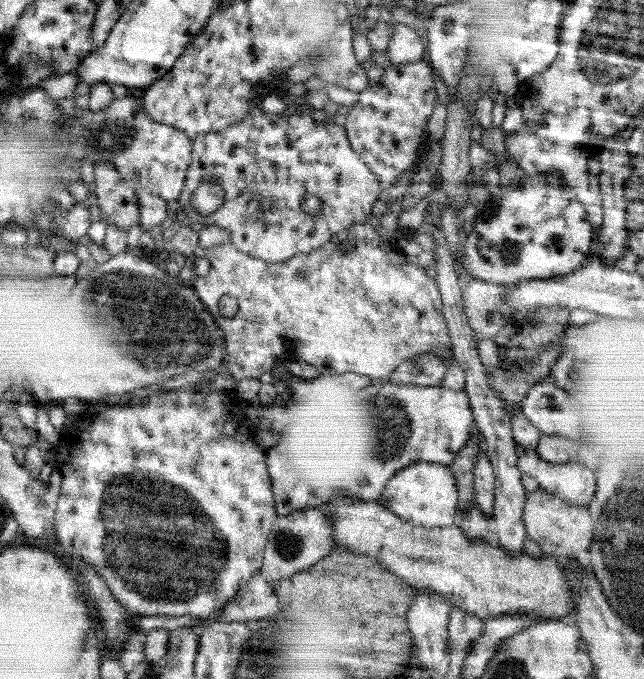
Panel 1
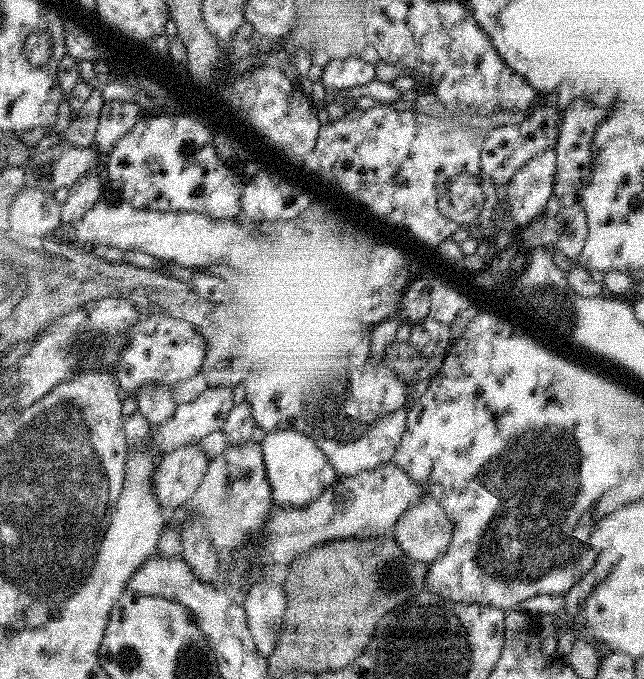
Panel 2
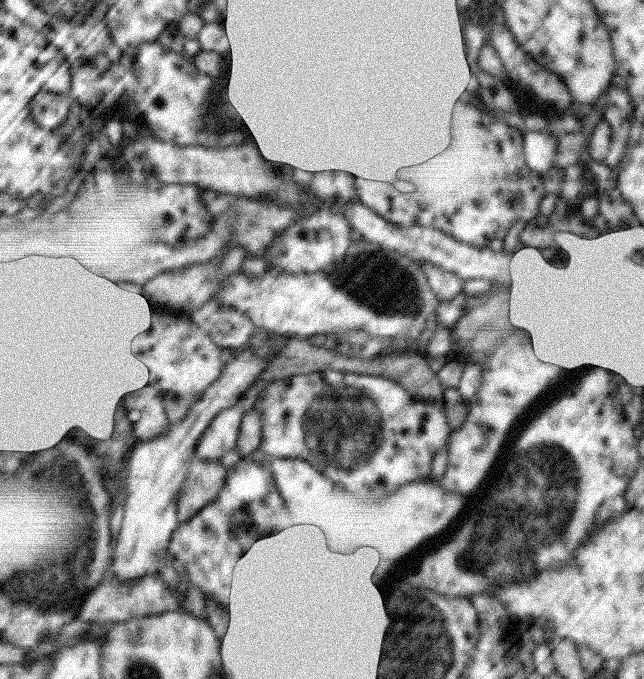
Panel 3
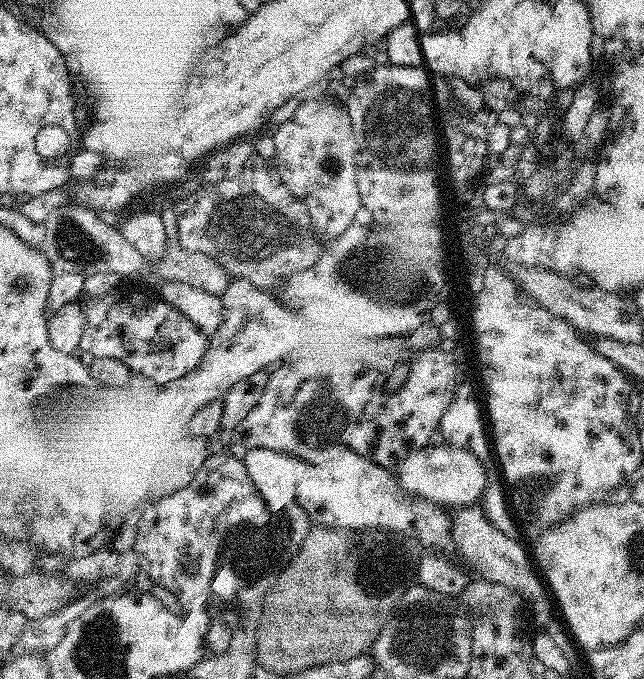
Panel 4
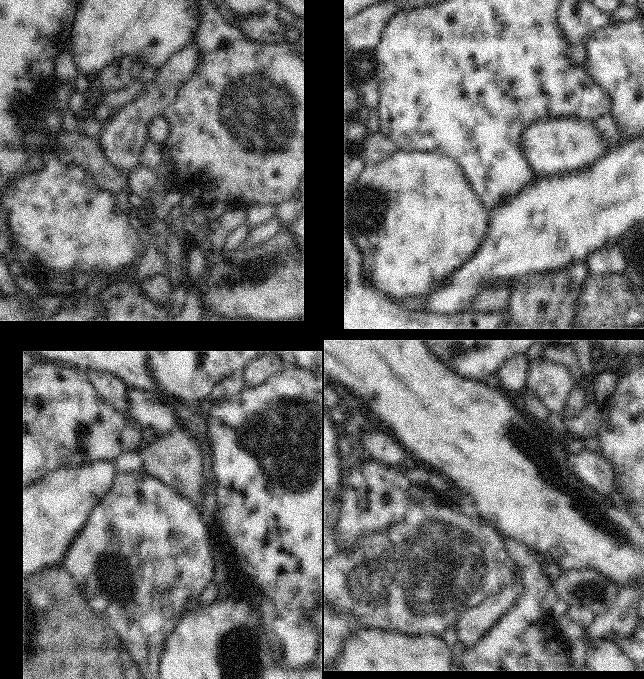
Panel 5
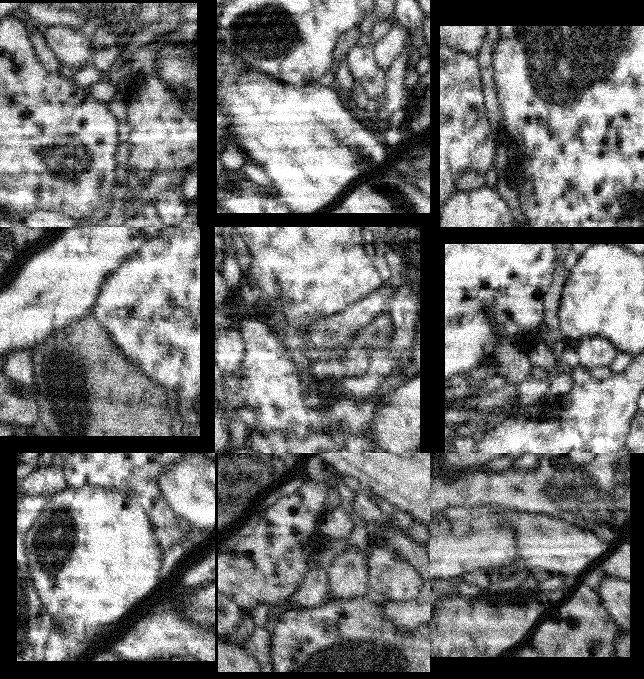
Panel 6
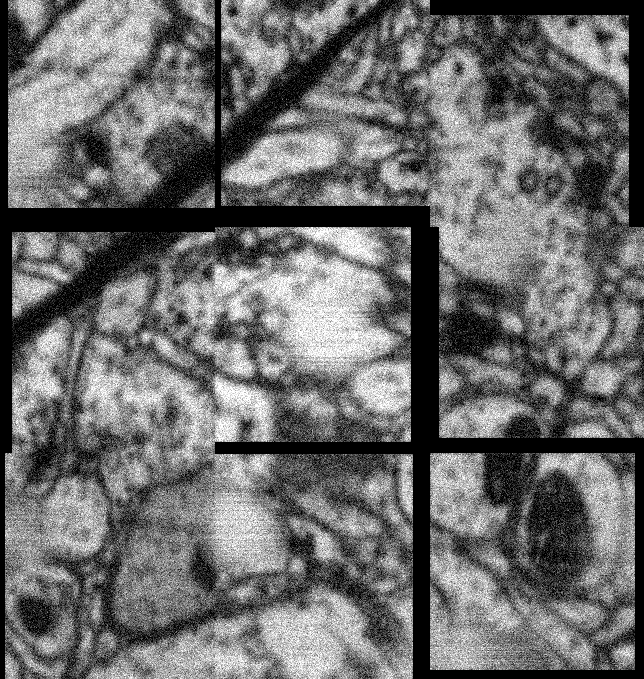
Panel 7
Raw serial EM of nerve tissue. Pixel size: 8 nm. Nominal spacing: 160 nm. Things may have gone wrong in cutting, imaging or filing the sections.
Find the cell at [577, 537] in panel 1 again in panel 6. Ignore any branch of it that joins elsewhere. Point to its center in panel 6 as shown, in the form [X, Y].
[229, 666]

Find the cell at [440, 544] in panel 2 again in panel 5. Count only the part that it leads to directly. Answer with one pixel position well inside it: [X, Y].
[416, 219]

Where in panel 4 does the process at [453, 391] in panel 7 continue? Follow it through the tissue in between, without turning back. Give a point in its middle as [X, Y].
[444, 474]

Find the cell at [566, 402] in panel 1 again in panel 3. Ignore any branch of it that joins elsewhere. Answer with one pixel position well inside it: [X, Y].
[169, 351]

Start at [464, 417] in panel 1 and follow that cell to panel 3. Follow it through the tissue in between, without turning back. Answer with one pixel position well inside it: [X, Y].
[365, 433]

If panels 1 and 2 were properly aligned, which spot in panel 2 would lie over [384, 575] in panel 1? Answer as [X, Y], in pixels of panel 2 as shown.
[323, 562]

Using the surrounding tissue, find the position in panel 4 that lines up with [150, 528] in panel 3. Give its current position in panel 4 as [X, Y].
[120, 529]

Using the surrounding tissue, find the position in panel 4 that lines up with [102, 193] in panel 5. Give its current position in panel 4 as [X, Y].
[537, 195]

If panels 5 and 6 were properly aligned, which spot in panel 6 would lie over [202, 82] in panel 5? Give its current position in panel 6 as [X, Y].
[5, 128]

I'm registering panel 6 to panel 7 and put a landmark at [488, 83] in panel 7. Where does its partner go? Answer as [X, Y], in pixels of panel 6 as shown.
[545, 394]

